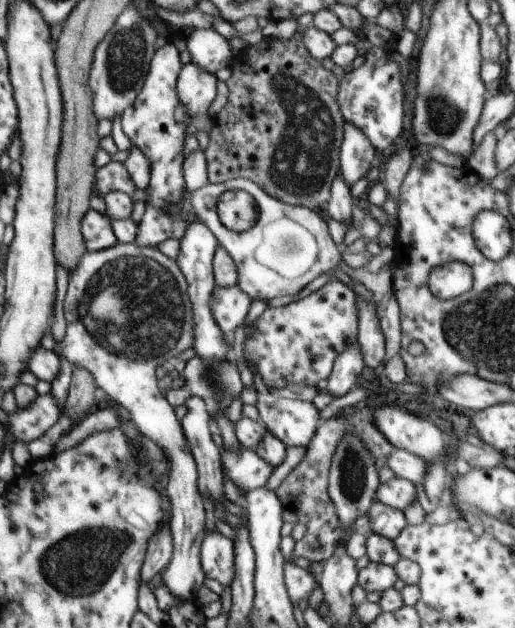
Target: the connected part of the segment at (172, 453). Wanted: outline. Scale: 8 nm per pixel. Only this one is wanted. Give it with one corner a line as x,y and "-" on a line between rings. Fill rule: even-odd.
118,243
115,247
109,248
108,250
101,250
98,252
87,252
82,257
81,263
76,270
71,271
71,277
69,277
69,285
67,287
67,295
64,301
65,309
65,320
67,321
67,333
65,339
61,342
54,343
53,350
59,356
68,359
76,365
86,367
91,373
94,373
95,379
98,382
98,387
105,391
107,398
111,399
114,403
121,404
123,407
129,409
132,415
132,421
136,427
150,437
156,444
159,444
168,455
172,474
170,475
170,484
165,490
170,495
172,501
172,520
169,525
174,537
174,556
173,561
169,564
169,567
164,571
162,581
165,585
175,594
175,597
181,599
181,604
189,604
194,600
197,600
197,589
201,585
206,585
205,580
208,578
202,564
202,545
204,539
208,536
207,533
207,511
205,511
205,501
203,501
203,494
199,487
198,481
200,478
198,472
198,463
194,458
194,454
191,453
186,433
184,432
182,421
177,419
175,415
174,405
167,399
167,395
164,394
161,386
169,378
173,376
173,362
177,360
177,357
181,357
181,353
185,353
187,349
194,349
194,335
195,335
195,316
194,316
194,305
190,298
188,281
183,273
179,262
176,259
170,258
165,255
159,248
150,248
145,246
139,246
137,243
121,244

